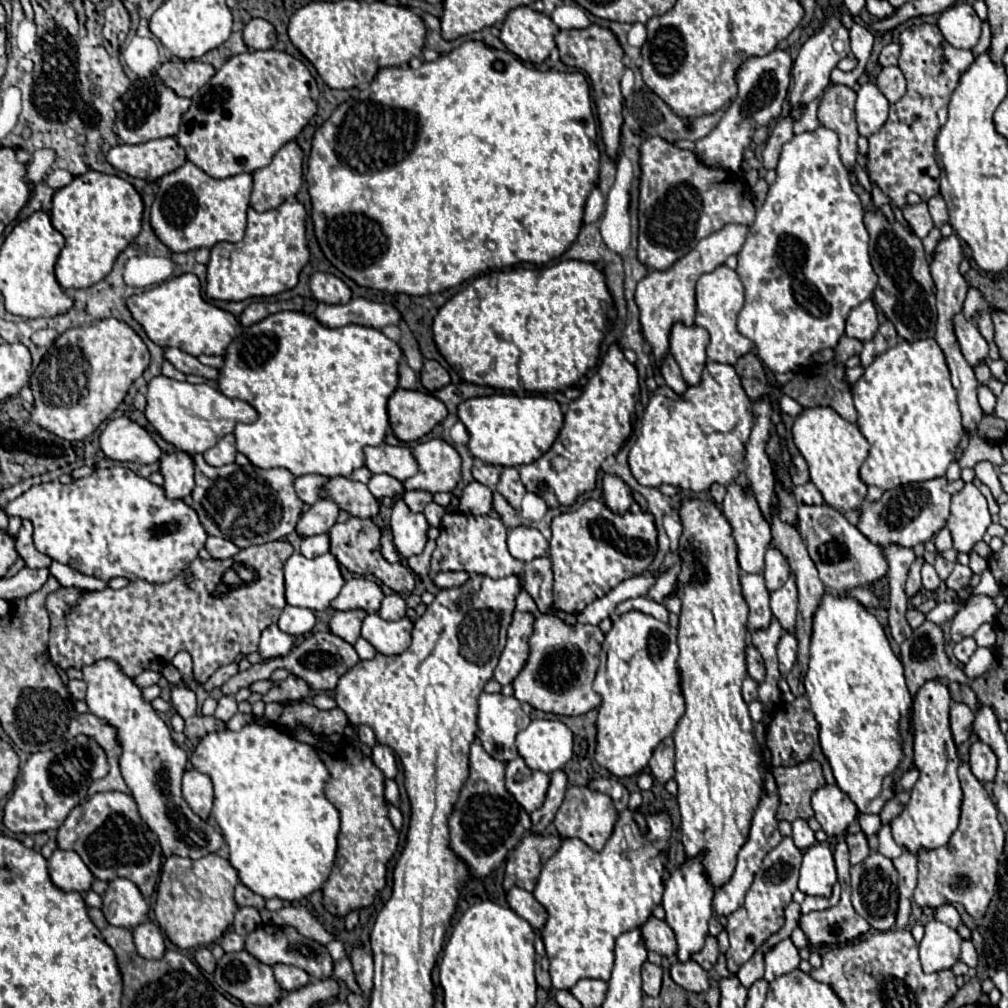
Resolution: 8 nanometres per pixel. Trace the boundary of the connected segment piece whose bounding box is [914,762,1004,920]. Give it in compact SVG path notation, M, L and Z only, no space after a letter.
M968 762L960 764L958 776L963 792L958 832L946 846L918 852L918 886L914 890L914 902L928 908L938 908L946 902L962 904L974 920L980 920L996 890L996 872L1004 850L1004 830L998 820L995 801L974 778Z

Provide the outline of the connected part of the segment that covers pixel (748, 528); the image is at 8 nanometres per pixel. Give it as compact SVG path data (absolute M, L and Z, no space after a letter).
M732 482L728 486L728 492L726 492L724 502L722 502L722 510L724 510L726 518L728 518L728 522L732 524L732 534L734 534L736 544L738 544L738 562L740 562L740 568L744 572L750 572L750 574L760 574L764 570L764 552L766 552L766 548L772 542L768 520L760 512L756 500L752 496L748 496L744 492L742 484L738 484L738 482Z

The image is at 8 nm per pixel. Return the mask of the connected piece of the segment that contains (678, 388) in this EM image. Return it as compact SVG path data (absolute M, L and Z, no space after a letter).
M670 354L662 360L660 372L662 372L664 382L666 382L676 394L682 394L682 392L688 388L688 384L684 382L684 378L682 378L682 374L680 374L680 368L678 368L676 360L674 360Z

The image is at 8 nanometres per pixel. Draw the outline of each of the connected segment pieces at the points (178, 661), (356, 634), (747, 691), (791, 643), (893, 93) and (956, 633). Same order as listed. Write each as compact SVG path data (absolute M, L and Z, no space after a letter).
M178 652L174 658L172 658L172 666L182 674L182 682L186 686L190 686L194 682L194 674L192 674L192 660L190 660L190 654L188 652Z
M348 610L348 612L334 612L332 622L330 622L330 630L344 638L346 642L354 644L360 638L360 626L362 620L368 612L366 610Z
M746 678L744 684L742 684L742 696L744 696L744 702L750 704L758 698L758 682L752 680L752 678Z
M782 634L778 646L778 662L780 662L780 674L786 676L790 668L796 662L796 636L794 634Z
M886 66L880 70L876 80L880 92L888 98L888 102L896 102L906 92L906 78L898 66Z
M986 594L970 596L962 604L958 614L952 618L952 628L950 628L952 640L960 642L962 638L972 636L976 628L982 626L984 622L994 622L996 614L998 614L998 606L992 596L986 596Z

